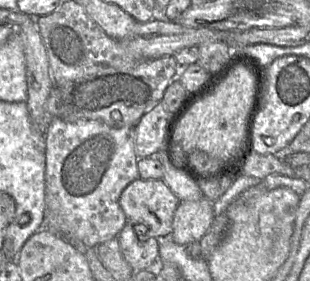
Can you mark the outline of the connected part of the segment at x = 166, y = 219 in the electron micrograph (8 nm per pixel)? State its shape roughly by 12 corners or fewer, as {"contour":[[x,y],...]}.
{"contour":[[138,177],[119,198],[127,221],[172,233],[179,203],[163,179]]}

